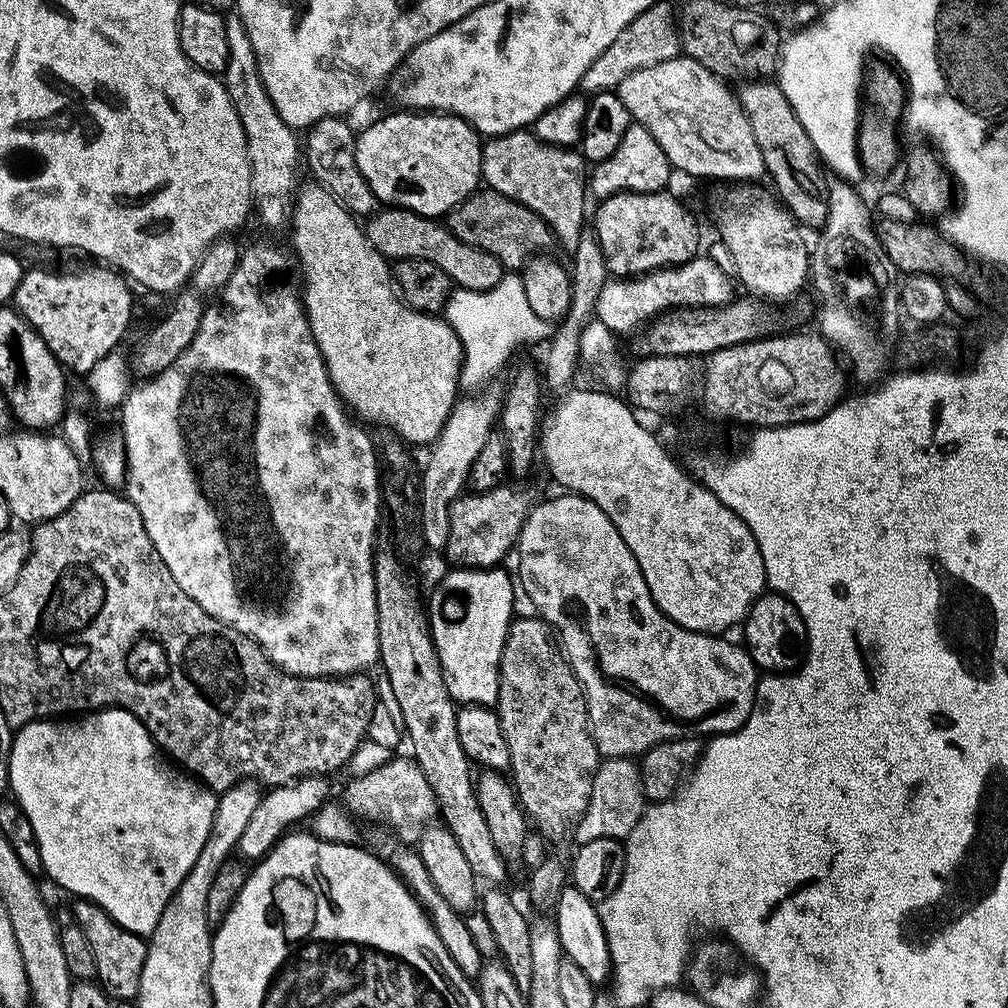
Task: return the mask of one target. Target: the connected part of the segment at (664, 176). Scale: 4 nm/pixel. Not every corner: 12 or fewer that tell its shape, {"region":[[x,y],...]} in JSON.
{"region":[[633,122],[618,150],[591,169],[601,201],[663,192],[674,169],[650,130]]}

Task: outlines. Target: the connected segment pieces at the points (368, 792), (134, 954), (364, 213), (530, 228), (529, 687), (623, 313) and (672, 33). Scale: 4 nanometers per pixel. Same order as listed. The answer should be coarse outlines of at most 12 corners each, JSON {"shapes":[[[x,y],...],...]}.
{"shapes":[[[411,758],[357,775],[344,800],[405,845],[437,819],[436,795]],[[93,900],[72,913],[113,1001],[135,1001],[148,953]],[[344,116],[306,132],[302,156],[353,216],[381,207],[356,161],[357,133]],[[490,187],[450,209],[454,238],[523,269],[554,244],[534,210]],[[513,619],[494,705],[524,815],[569,835],[602,759],[553,629]],[[705,254],[602,286],[595,319],[614,334],[682,308],[734,299]],[[657,2],[580,79],[588,94],[681,55],[674,8]]]}

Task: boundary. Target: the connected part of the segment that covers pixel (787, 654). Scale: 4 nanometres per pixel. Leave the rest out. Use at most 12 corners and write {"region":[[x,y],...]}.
{"region":[[765,591],[742,625],[757,669],[788,674],[808,651],[802,614]]}

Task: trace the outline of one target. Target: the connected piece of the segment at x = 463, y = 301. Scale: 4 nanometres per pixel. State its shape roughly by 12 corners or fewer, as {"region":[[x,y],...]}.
{"region":[[524,281],[456,288],[442,316],[464,348],[468,390],[491,381],[516,347],[545,343]]}

